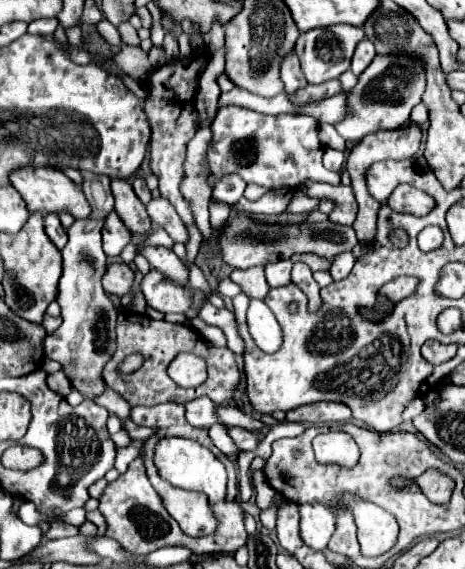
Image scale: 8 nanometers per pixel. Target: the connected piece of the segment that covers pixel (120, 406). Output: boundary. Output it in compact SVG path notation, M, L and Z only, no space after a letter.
M107 389L103 395L99 395L97 399L93 399L97 405L105 407L111 415L117 415L117 417L129 417L129 403L119 395L115 393L113 389Z

